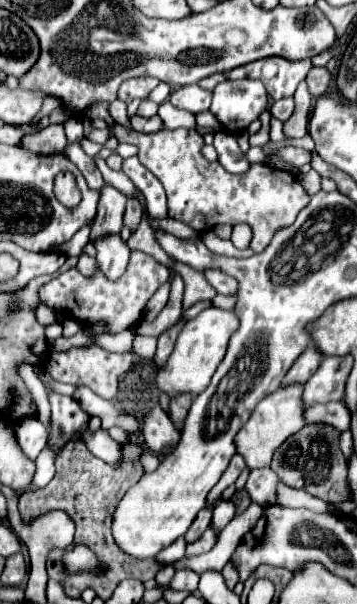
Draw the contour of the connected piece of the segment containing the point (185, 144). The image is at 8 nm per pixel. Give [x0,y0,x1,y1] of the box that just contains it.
[109,123,309,253]

